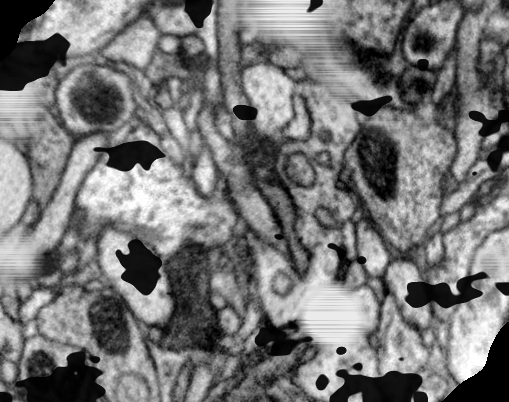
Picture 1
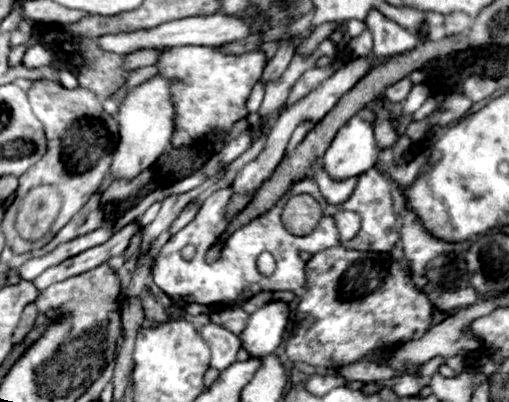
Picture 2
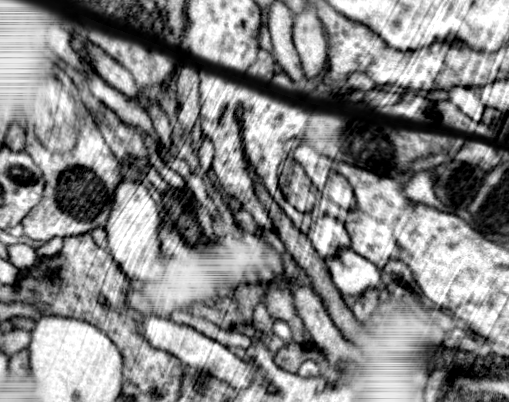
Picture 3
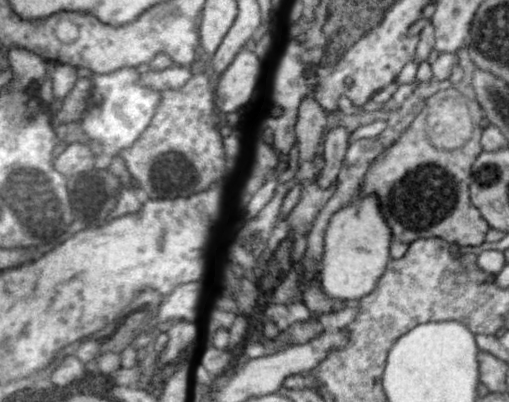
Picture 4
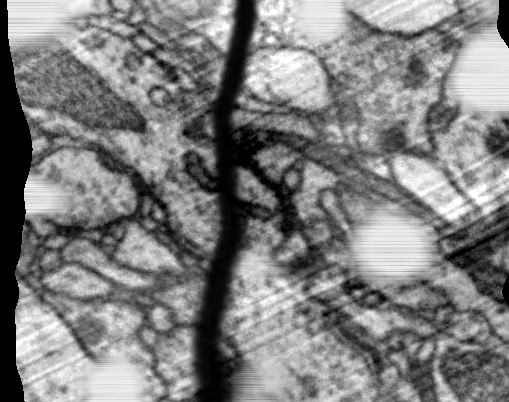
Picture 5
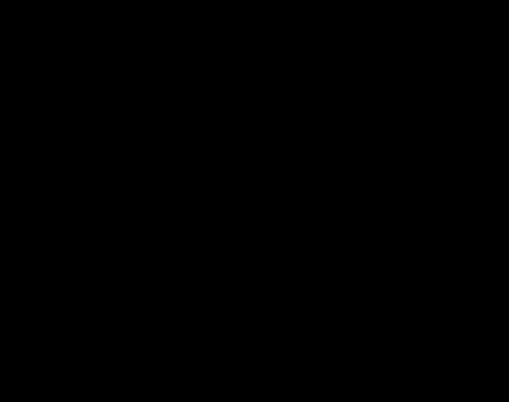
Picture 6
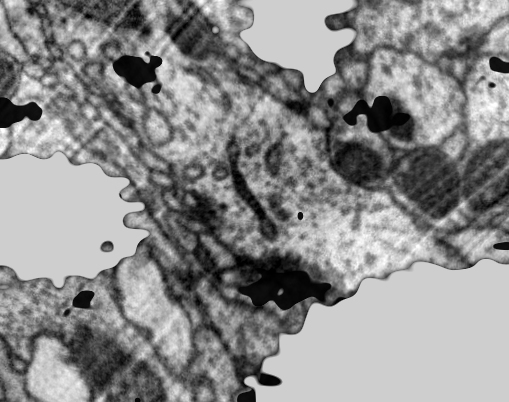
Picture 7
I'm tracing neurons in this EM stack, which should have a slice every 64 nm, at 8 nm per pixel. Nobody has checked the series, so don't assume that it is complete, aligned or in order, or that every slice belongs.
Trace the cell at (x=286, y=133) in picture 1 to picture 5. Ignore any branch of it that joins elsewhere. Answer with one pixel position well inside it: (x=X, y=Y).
(x=297, y=248)

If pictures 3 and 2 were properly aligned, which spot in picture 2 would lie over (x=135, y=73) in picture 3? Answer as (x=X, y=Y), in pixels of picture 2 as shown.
(x=95, y=267)

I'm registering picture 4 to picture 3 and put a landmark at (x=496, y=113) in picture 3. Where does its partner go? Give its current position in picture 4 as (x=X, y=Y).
(x=37, y=94)

